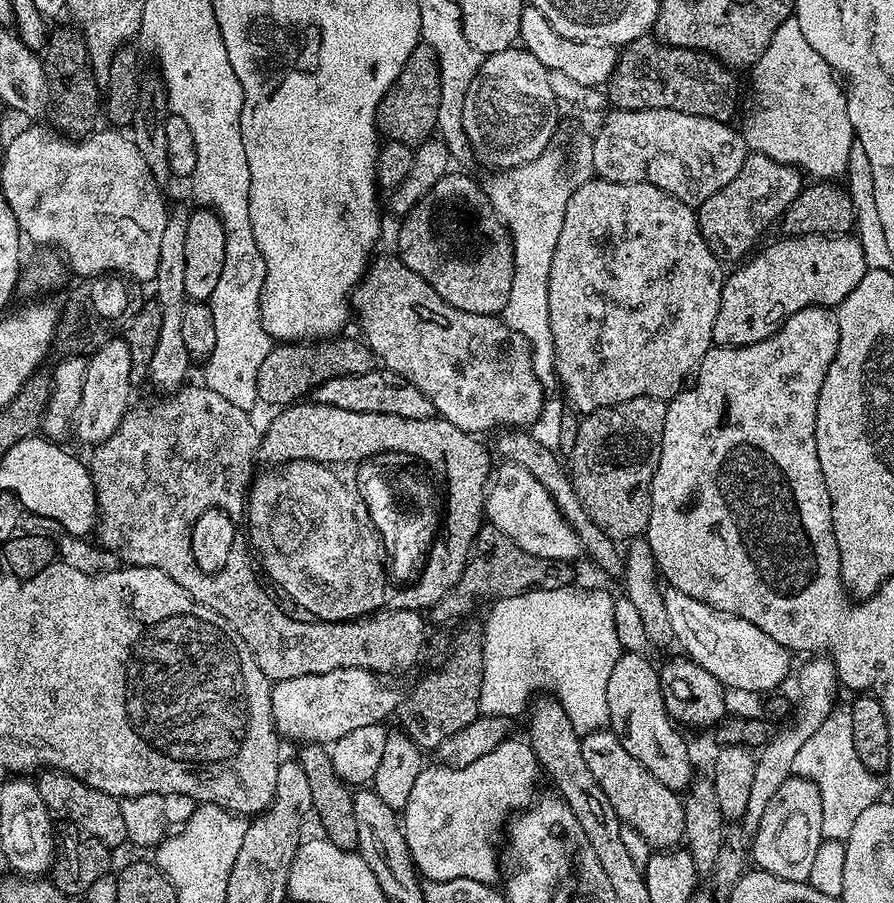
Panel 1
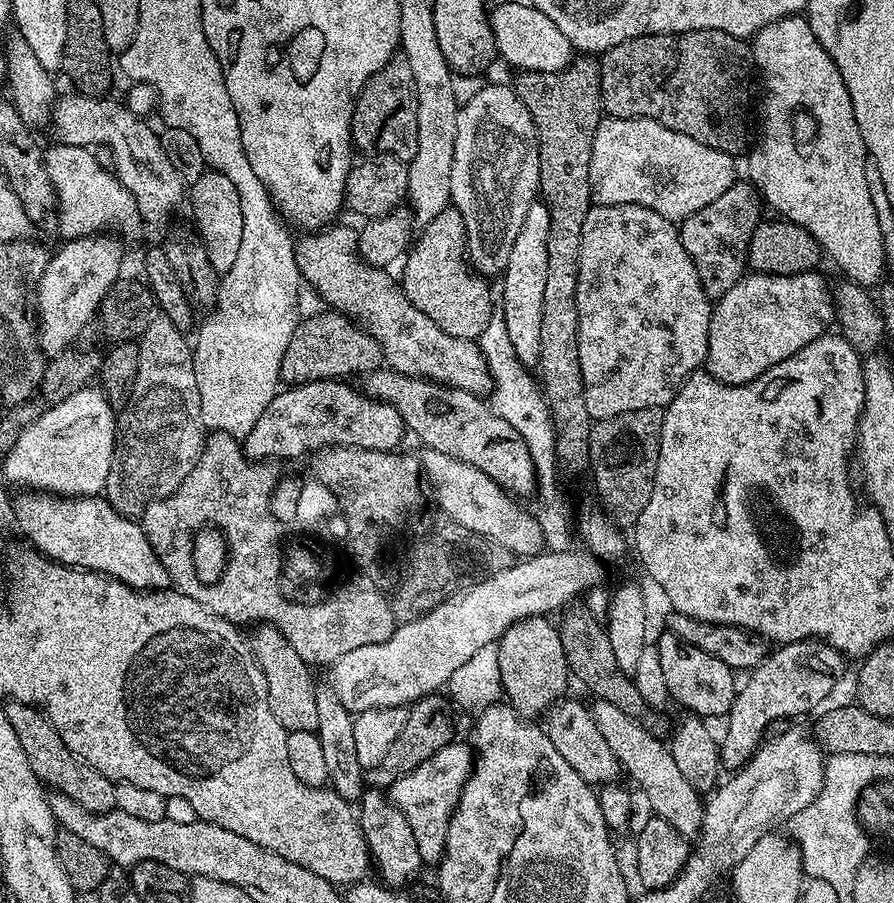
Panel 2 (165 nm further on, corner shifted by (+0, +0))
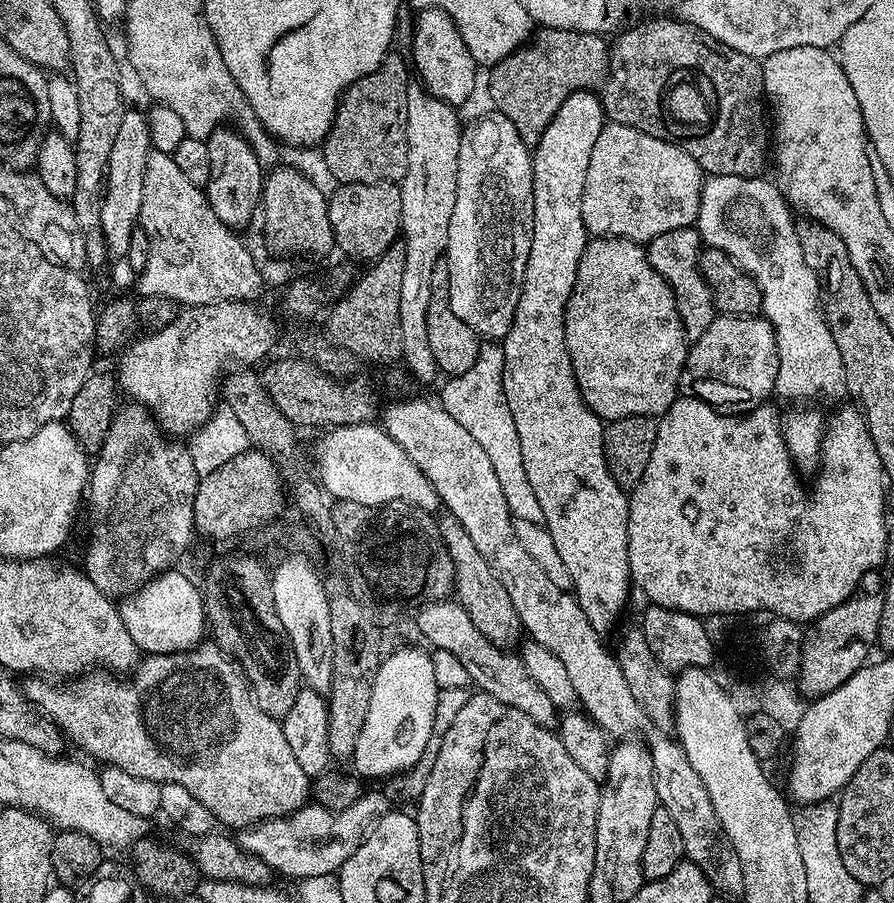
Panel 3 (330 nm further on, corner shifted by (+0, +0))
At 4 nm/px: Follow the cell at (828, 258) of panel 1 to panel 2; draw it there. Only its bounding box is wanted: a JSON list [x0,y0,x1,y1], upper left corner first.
[706,271,836,384]

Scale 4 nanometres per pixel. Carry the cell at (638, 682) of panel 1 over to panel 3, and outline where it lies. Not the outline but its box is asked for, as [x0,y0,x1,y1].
[502,91,634,634]

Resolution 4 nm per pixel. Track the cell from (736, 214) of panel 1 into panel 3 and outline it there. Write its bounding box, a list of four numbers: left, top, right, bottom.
[646,227,718,341]

